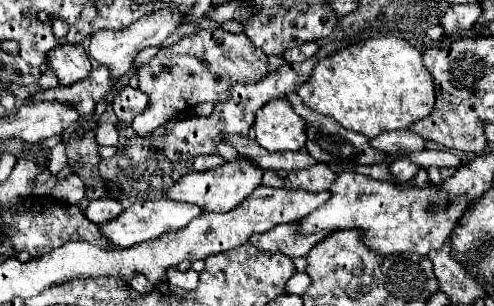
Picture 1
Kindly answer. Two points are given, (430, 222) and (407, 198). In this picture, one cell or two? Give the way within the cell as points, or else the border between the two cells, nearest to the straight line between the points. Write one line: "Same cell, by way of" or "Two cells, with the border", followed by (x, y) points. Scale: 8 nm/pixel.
Same cell, by way of (429, 223), (419, 202)

